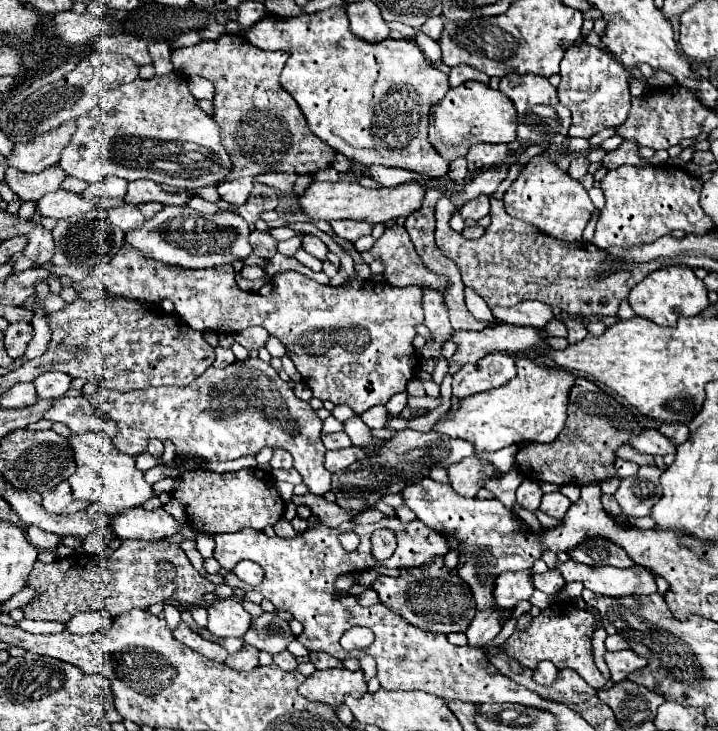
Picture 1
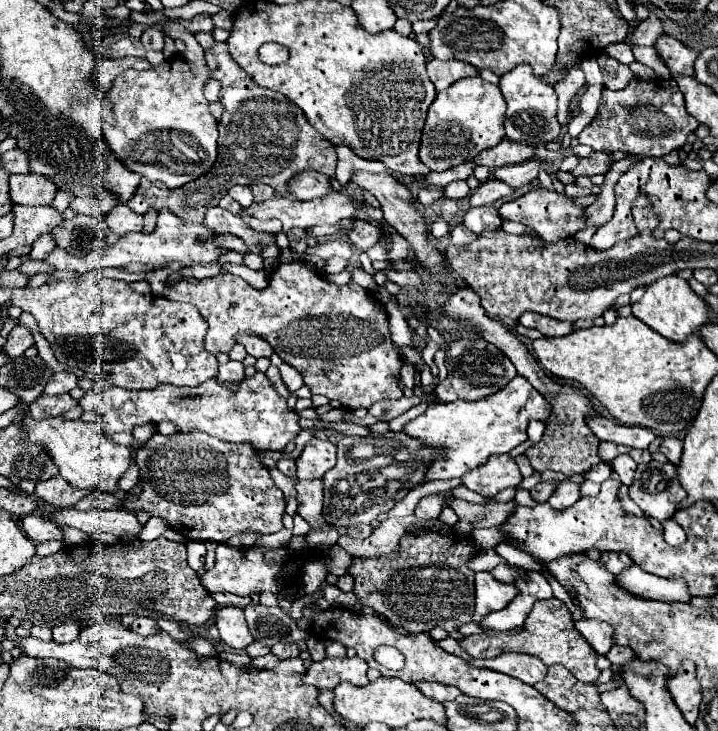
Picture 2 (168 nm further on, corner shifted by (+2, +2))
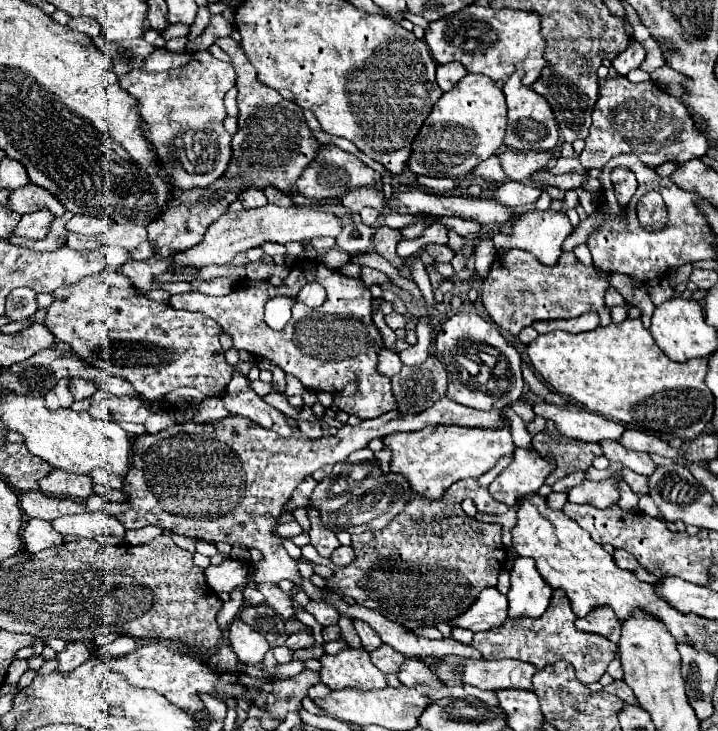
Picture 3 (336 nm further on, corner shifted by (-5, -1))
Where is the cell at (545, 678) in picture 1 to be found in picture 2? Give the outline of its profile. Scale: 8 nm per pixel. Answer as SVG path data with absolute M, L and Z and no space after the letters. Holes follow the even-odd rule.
M504 653L494 659L472 659L470 665L500 671L500 673L516 677L528 685L534 685L540 679L544 679L544 675L548 671L548 667L540 659L536 659L532 655L524 655L524 653Z

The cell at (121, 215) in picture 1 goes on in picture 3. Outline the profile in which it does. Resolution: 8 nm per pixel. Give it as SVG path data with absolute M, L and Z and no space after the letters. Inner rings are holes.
M113 224L111 230L107 234L101 234L99 236L99 244L105 246L105 244L117 244L117 246L123 246L127 250L131 248L137 248L141 242L147 240L147 230L145 226L139 226L139 224Z

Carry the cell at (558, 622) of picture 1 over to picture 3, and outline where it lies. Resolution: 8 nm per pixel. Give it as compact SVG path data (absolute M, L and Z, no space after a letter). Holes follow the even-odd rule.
M555 590L553 602L545 610L545 614L541 614L539 618L523 618L519 622L507 620L499 628L477 632L473 636L473 648L477 648L485 660L515 658L515 660L529 662L539 670L557 660L565 660L575 668L577 680L581 684L591 684L591 682L597 682L607 672L609 662L617 656L617 644L613 644L603 636L577 630L573 624L575 618L577 616L571 610L569 598L561 590Z

